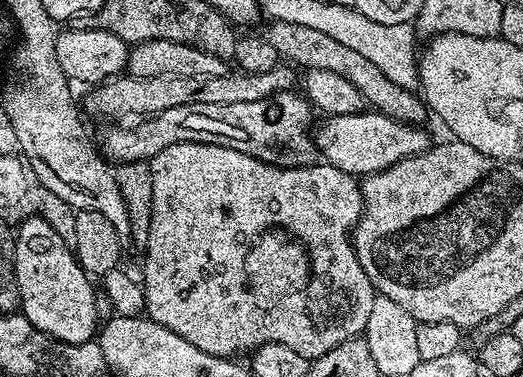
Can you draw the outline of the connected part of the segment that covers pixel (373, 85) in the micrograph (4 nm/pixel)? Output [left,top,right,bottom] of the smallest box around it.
[264,19,428,125]

